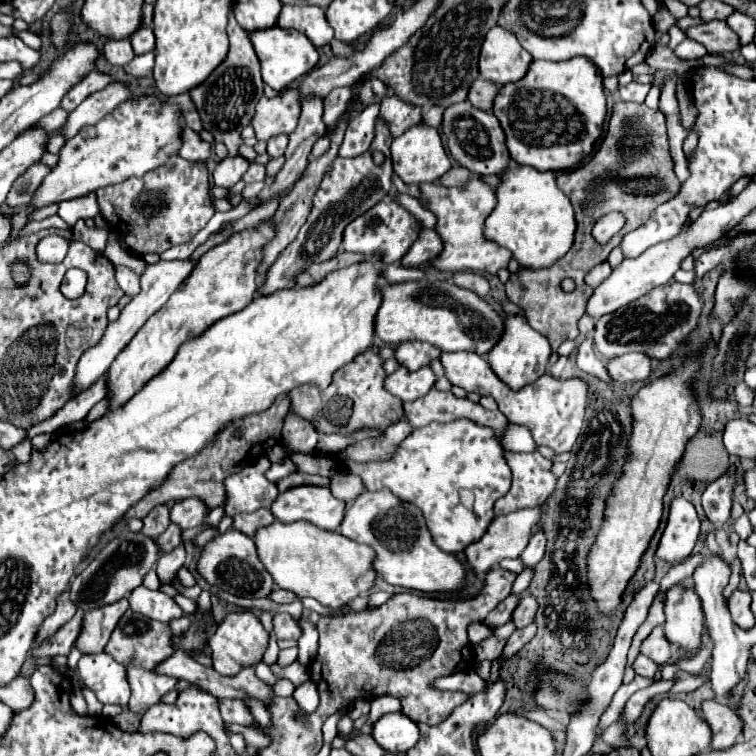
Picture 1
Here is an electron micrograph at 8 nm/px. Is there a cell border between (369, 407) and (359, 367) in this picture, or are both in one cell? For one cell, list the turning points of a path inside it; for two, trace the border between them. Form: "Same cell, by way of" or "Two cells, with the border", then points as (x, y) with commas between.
Same cell, by way of (375, 384), (356, 374)

